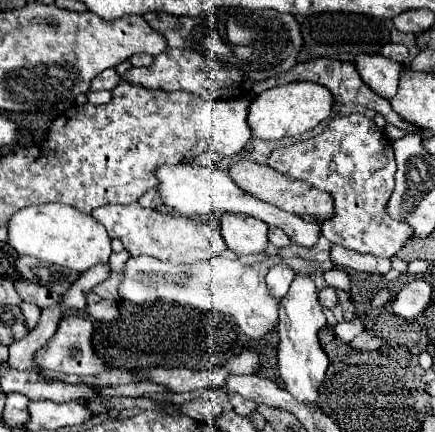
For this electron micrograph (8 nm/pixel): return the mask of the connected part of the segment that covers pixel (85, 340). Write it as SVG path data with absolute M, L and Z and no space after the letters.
M81 316L63 318L53 338L37 352L37 366L41 370L57 370L57 372L77 374L77 376L89 376L89 374L99 374L103 370L109 370L91 348L91 332L93 332L91 318L81 318Z

